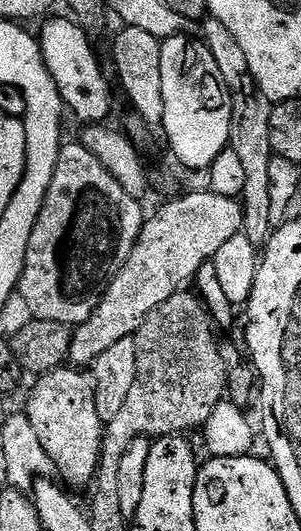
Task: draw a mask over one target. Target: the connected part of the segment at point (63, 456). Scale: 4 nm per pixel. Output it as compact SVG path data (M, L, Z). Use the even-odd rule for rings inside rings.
M64 365L38 376L34 383L35 388L27 399L25 414L37 432L37 437L41 437L41 445L45 453L49 453L52 468L60 471L69 482L79 487L86 483L88 486L99 471L105 430L105 424L97 413L94 370Z

